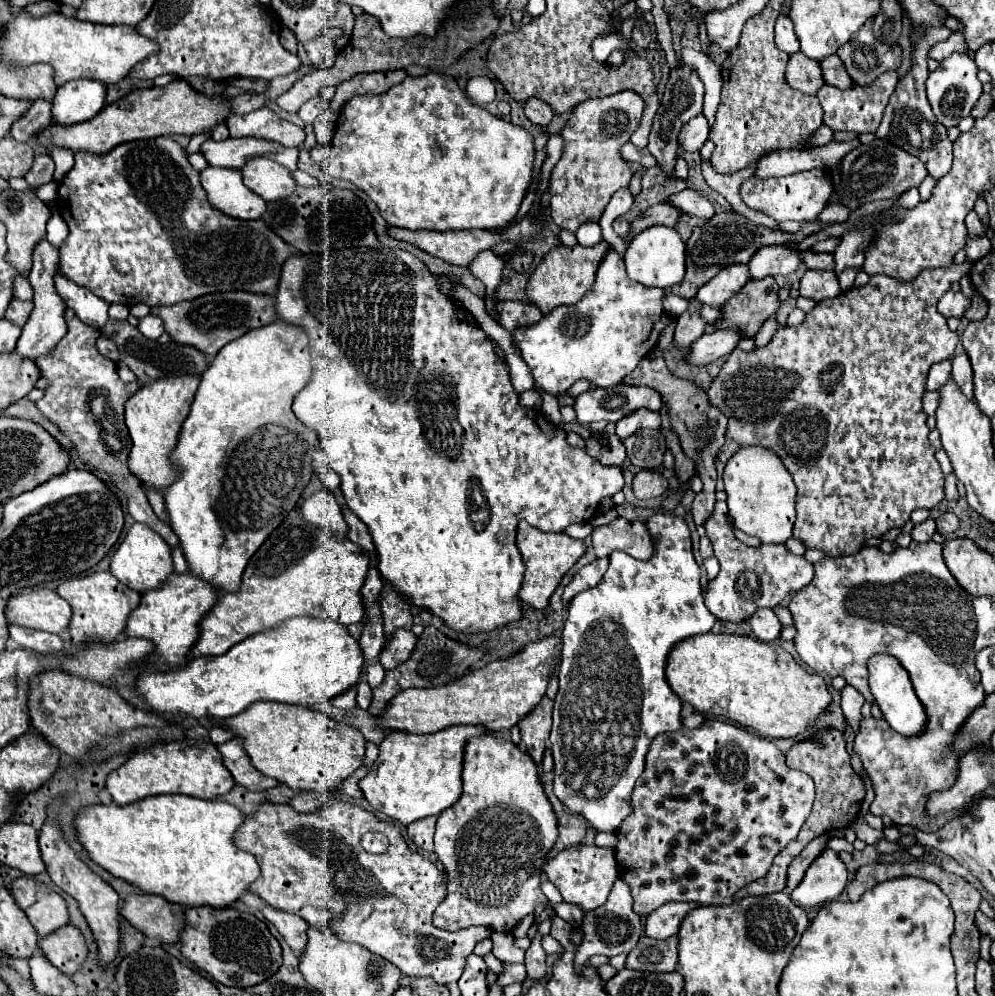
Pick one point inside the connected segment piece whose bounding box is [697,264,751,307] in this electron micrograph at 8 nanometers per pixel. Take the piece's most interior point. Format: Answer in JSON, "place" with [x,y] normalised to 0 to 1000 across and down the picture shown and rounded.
{"place":[731,284]}

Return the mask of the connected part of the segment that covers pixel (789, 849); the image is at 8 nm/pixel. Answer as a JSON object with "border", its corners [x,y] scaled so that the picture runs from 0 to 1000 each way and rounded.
{"border":[[[827,734],[811,744],[801,746],[793,756],[791,756],[791,768],[803,774],[809,774],[811,778],[817,780],[819,784],[819,808],[817,814],[813,818],[813,822],[807,826],[803,838],[791,846],[783,858],[779,860],[775,872],[771,874],[769,881],[761,883],[757,889],[753,887],[751,891],[747,891],[747,895],[739,897],[739,905],[753,901],[753,899],[773,899],[779,895],[787,895],[789,893],[789,885],[791,885],[791,870],[793,866],[809,852],[809,848],[813,844],[817,844],[819,840],[835,834],[835,832],[847,832],[851,830],[863,816],[865,804],[869,800],[869,788],[865,784],[865,780],[859,776],[859,772],[855,770],[853,758],[849,754],[849,740],[845,738],[845,734]]]}

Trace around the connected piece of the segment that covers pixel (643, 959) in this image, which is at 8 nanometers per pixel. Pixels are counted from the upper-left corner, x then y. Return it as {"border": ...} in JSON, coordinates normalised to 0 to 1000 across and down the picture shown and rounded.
{"border":[[[676,939],[666,945],[646,941],[642,951],[630,959],[630,971],[644,977],[672,977],[680,973],[682,941]]]}

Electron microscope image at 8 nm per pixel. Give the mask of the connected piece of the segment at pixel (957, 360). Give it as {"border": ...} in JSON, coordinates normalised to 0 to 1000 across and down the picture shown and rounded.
{"border":[[[968,354],[968,356],[958,358],[956,364],[958,364],[958,381],[960,381],[962,389],[966,391],[966,395],[970,399],[980,403],[980,399],[978,399],[978,372],[976,372],[974,358]]]}

